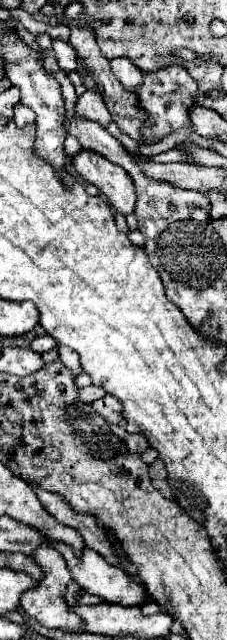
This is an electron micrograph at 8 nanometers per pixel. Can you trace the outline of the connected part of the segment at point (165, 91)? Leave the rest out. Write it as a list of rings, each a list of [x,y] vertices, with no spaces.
[[[168,65],[168,67],[162,67],[158,71],[144,73],[144,81],[140,87],[134,89],[134,93],[138,93],[140,109],[144,109],[148,113],[148,119],[144,121],[144,125],[140,129],[146,143],[158,143],[166,135],[170,135],[182,127],[194,131],[190,111],[192,111],[192,107],[196,107],[198,83],[188,75],[188,71],[184,67]]]

